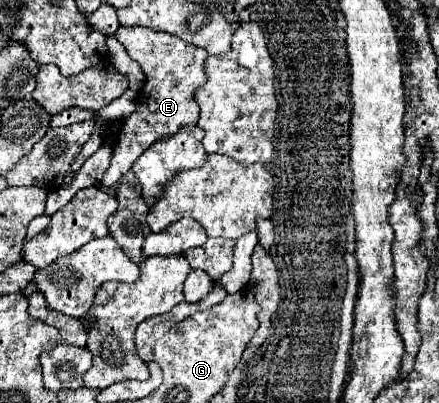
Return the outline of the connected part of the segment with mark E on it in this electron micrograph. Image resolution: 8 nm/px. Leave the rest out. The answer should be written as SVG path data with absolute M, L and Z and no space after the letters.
M120 27L116 31L116 39L128 49L128 55L140 63L146 85L138 93L138 105L136 111L124 121L122 133L114 145L110 167L106 169L100 185L102 187L114 187L122 181L124 175L128 175L132 163L158 139L164 139L172 133L176 133L184 125L196 125L198 123L198 103L194 101L194 91L204 85L206 73L204 73L204 61L208 57L208 51L196 45L188 45L176 35L164 33L164 31L152 31L146 27Z

